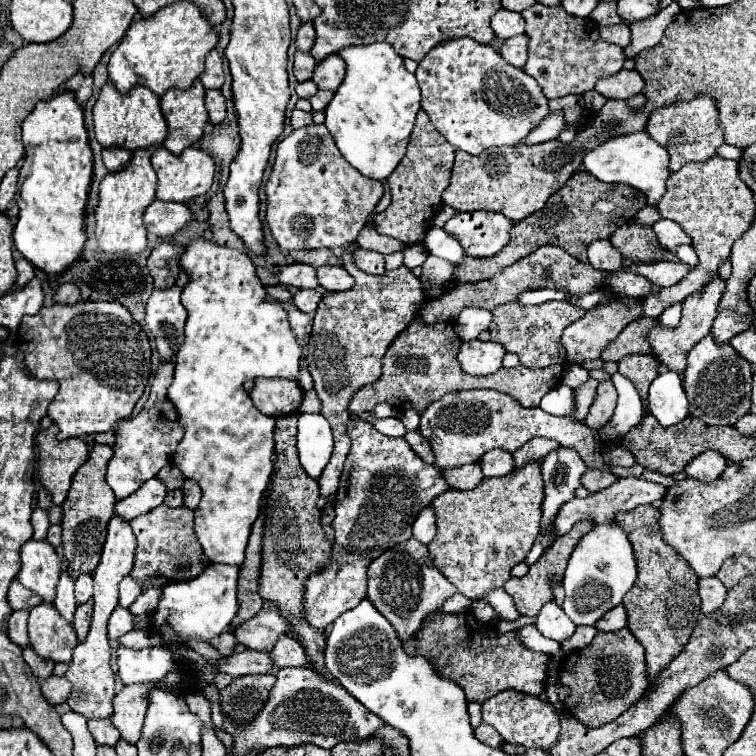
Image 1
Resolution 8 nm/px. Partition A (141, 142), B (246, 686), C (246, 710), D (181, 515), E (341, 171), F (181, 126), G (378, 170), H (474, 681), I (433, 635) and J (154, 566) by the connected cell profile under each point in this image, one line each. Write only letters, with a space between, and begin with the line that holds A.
A
B C
D J
E
F
G
H I

